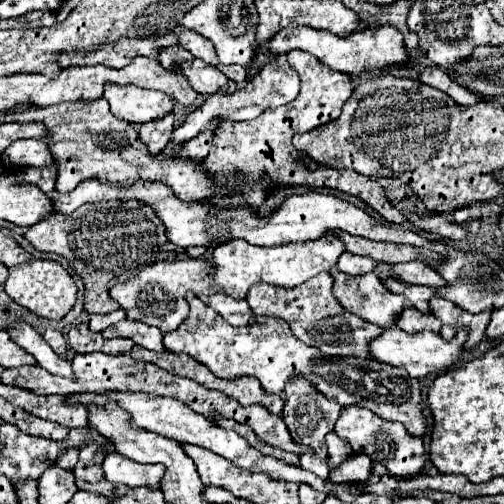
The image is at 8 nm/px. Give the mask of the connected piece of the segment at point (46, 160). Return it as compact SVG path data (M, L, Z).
M19 139L1 155L5 167L47 167L53 165L53 157L47 151L45 141L39 139Z

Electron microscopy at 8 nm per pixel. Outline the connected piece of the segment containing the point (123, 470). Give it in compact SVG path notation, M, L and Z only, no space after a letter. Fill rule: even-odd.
M109 453L105 457L103 471L107 481L129 487L149 487L149 489L161 489L161 481L165 475L163 465L141 465L119 453Z

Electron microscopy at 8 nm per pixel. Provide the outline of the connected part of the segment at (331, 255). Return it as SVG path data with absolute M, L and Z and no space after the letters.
M325 235L315 241L301 241L301 243L287 243L287 245L277 245L271 249L255 247L249 245L243 239L229 241L225 245L219 245L211 261L215 263L215 273L213 273L213 283L219 285L227 295L235 299L245 299L247 291L255 283L273 283L279 287L297 287L305 283L307 279L319 275L321 271L329 271L339 255L345 251L345 245L339 237L335 235Z

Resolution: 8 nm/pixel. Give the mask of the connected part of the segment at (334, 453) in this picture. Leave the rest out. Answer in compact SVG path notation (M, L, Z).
M329 433L327 435L327 447L329 447L329 469L335 469L339 463L343 463L349 455L351 455L351 445L337 437L335 433Z

